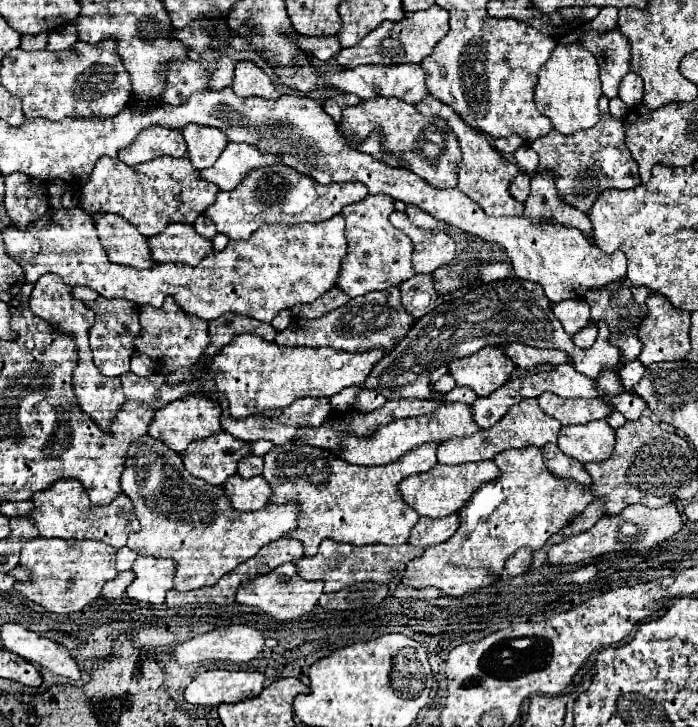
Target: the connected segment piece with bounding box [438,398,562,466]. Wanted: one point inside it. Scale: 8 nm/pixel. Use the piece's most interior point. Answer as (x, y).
(526, 424)

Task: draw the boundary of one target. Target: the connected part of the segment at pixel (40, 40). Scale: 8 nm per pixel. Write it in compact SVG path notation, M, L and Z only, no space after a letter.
M48 32L42 34L24 34L20 48L24 50L44 50L48 46Z

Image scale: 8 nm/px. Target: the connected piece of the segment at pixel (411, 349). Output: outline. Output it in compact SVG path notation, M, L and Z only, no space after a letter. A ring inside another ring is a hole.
M508 276L506 280L490 282L488 286L474 286L462 298L438 304L430 314L426 314L412 326L404 340L396 344L396 350L392 350L372 368L372 374L362 386L344 388L328 400L332 410L350 410L354 406L356 394L364 388L374 388L388 400L398 400L406 396L428 398L430 374L434 368L450 364L452 358L464 358L468 354L474 354L474 350L480 350L482 346L508 346L510 342L524 342L526 346L534 348L560 348L572 358L576 370L582 370L582 374L586 374L588 378L596 378L596 374L600 374L600 366L612 366L612 370L618 370L620 366L620 352L606 342L608 326L600 322L598 328L600 334L592 348L576 348L572 338L568 338L560 322L552 316L550 302L540 284Z

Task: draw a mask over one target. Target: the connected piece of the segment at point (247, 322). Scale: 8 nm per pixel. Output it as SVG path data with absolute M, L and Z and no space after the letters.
M224 314L222 318L216 318L210 322L210 346L206 348L204 356L208 362L214 354L218 354L222 350L224 344L228 344L236 334L256 334L260 338L266 338L266 340L274 340L276 336L276 330L272 328L272 324L266 324L266 322L260 322L256 318L248 318L248 316L242 316L242 314Z

